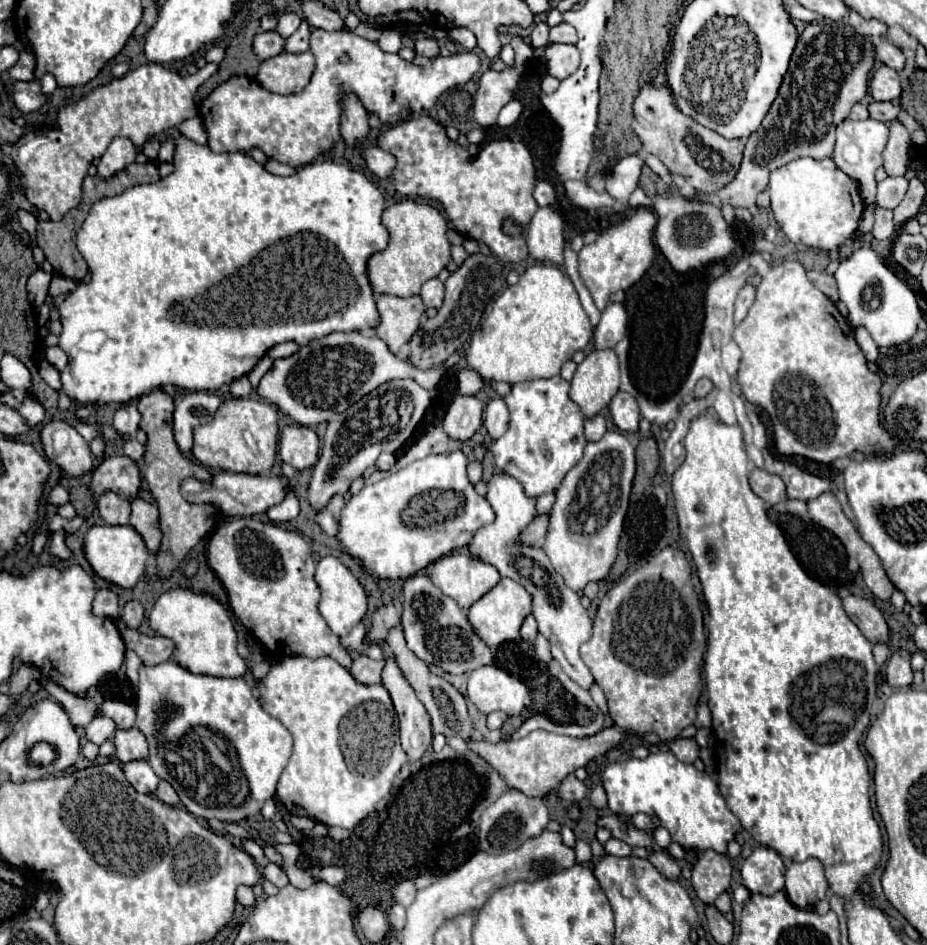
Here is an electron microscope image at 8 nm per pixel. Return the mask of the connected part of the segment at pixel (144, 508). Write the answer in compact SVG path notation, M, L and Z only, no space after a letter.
M136 497L132 501L130 525L134 529L138 529L138 533L142 533L142 537L146 541L146 547L152 553L156 553L158 545L160 545L160 539L162 539L162 533L160 533L160 527L158 527L158 507L140 499L140 497Z

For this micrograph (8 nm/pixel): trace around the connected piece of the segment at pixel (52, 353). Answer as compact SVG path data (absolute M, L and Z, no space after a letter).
M46 347L44 355L46 355L46 361L48 361L52 367L56 367L58 371L62 371L62 369L68 365L68 357L66 357L66 353L64 353L60 347Z

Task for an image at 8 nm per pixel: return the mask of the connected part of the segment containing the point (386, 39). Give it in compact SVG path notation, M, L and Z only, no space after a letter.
M386 29L386 31L382 33L382 37L378 39L378 45L380 45L380 49L386 51L386 53L398 53L398 51L402 49L402 35L396 33L396 31Z

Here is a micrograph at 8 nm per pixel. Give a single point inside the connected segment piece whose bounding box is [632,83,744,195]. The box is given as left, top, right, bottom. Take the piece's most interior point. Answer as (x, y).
(706, 160)

